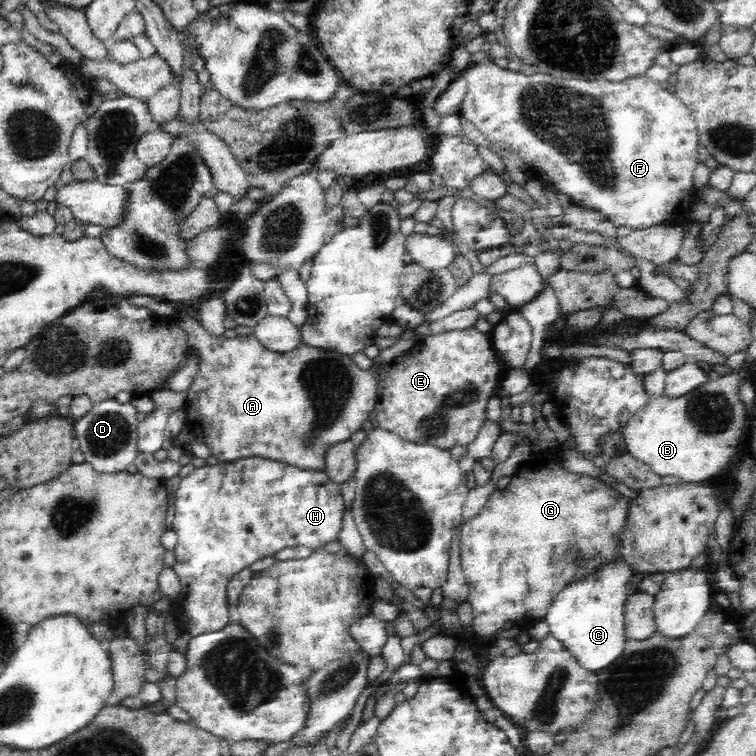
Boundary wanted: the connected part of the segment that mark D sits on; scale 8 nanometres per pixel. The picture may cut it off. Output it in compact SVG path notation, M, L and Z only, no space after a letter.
M114 397L92 405L90 412L76 421L75 437L79 440L79 449L85 454L85 462L96 471L104 474L116 474L126 471L139 453L137 447L137 426L141 419L137 408L130 402L120 403Z

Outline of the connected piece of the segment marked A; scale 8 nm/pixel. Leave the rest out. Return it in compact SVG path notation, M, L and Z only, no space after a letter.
M185 311L177 314L179 325L187 331L187 341L189 347L197 350L199 356L198 372L192 381L188 391L187 404L184 406L185 427L194 432L195 438L203 442L210 448L214 457L218 458L219 462L234 462L239 458L248 458L250 455L259 456L276 462L283 462L290 466L300 467L302 470L322 470L324 471L325 456L327 450L338 444L350 439L350 436L356 430L362 429L362 424L369 418L371 412L375 410L378 398L378 381L379 374L371 369L362 370L356 365L354 358L348 355L342 355L336 351L328 349L317 349L301 343L300 346L289 350L288 352L277 353L262 345L256 336L236 335L234 338L226 338L224 335L214 336L210 334L200 323L193 317L190 317Z

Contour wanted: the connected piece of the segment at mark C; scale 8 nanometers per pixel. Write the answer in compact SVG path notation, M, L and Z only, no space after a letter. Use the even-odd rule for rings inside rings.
M616 559L599 566L599 570L579 581L571 582L565 586L554 599L547 611L544 620L549 625L550 634L563 644L578 665L590 671L597 672L610 666L618 660L626 644L625 635L625 602L632 591L629 586L633 570L624 559Z

